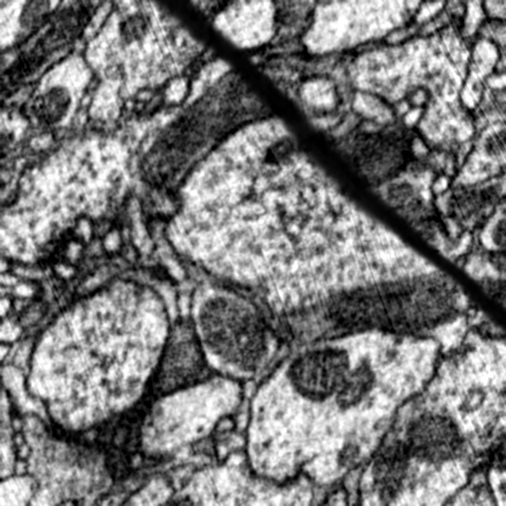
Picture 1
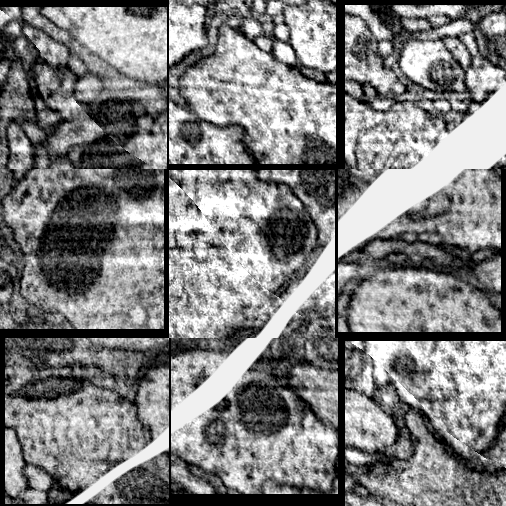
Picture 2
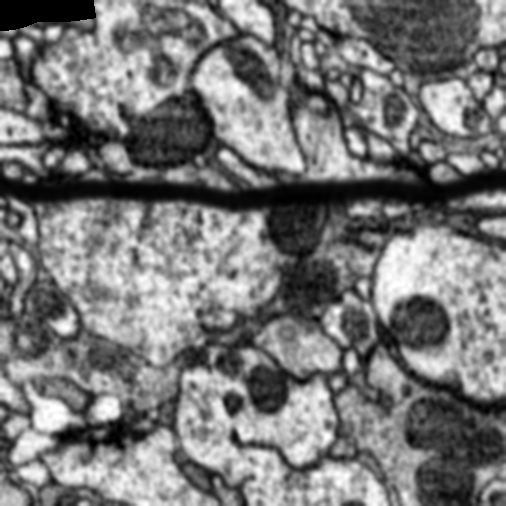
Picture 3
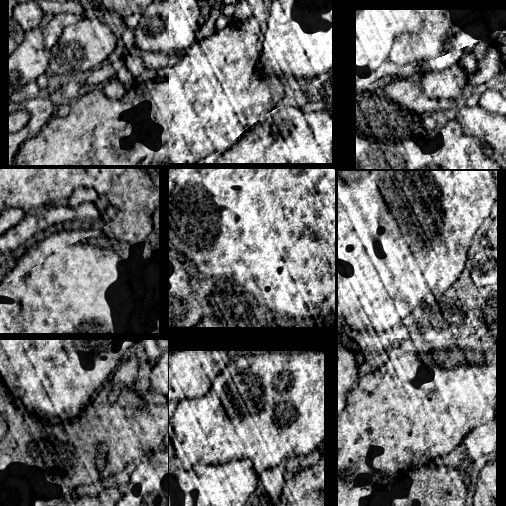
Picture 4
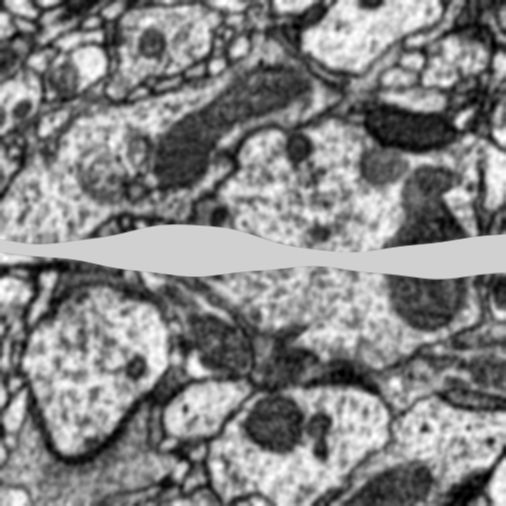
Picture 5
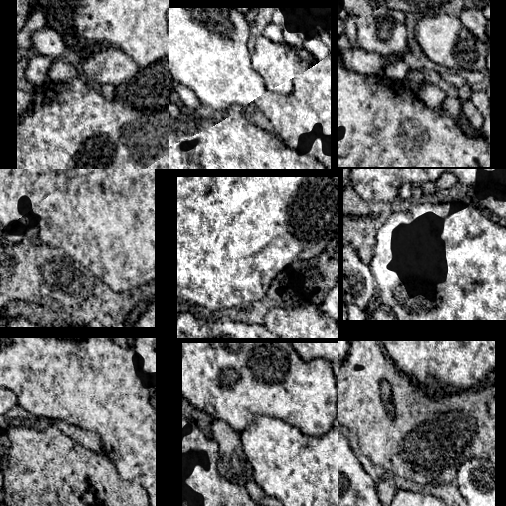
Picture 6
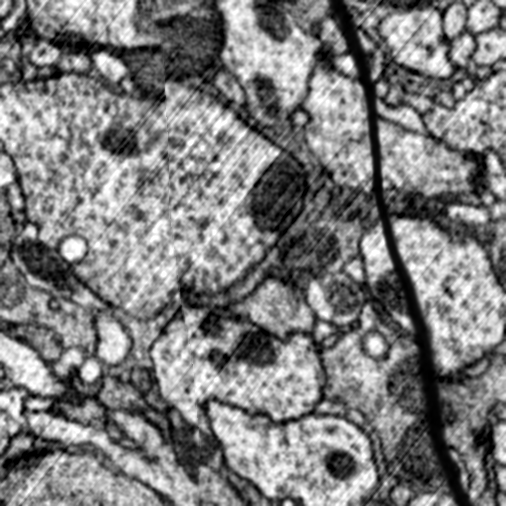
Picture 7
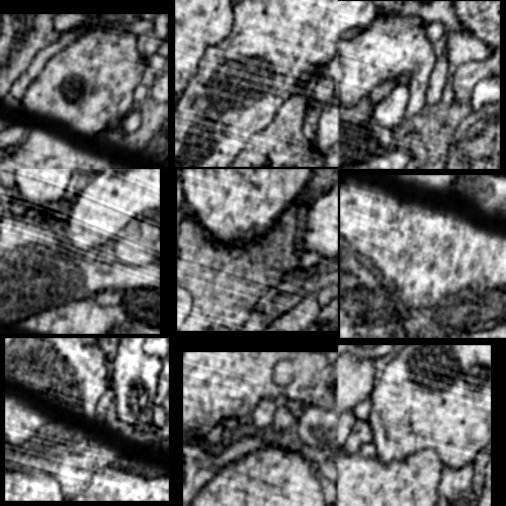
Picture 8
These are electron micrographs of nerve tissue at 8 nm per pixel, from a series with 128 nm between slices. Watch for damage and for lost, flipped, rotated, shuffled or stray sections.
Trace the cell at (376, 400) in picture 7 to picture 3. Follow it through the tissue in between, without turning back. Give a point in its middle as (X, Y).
(426, 445)

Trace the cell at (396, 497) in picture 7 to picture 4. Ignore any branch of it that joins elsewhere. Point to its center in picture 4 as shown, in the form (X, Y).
(107, 499)

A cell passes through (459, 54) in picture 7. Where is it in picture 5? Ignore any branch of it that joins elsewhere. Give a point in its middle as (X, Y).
(1, 25)

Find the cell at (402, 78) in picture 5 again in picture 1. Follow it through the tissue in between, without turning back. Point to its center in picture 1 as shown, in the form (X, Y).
(318, 93)

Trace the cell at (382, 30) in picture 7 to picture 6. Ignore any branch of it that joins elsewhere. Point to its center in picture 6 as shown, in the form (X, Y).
(444, 40)

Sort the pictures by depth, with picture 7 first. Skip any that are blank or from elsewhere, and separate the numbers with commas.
7, 3, 6, 4, 2, 5, 8, 1

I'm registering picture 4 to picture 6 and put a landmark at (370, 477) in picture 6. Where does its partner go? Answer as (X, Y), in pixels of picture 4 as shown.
(122, 497)

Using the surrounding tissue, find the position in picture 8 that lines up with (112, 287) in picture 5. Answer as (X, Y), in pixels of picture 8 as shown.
(265, 440)

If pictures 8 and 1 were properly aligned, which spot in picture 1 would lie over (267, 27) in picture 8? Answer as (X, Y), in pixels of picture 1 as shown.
(468, 379)

